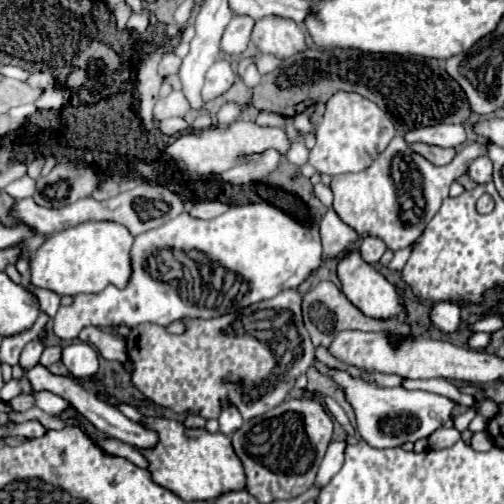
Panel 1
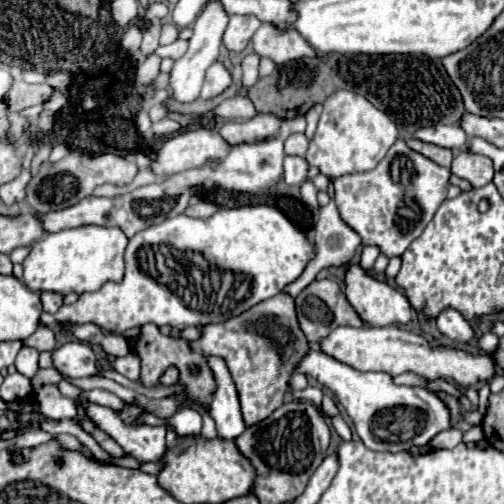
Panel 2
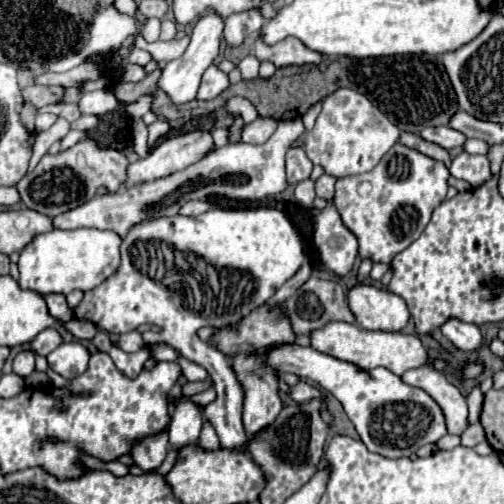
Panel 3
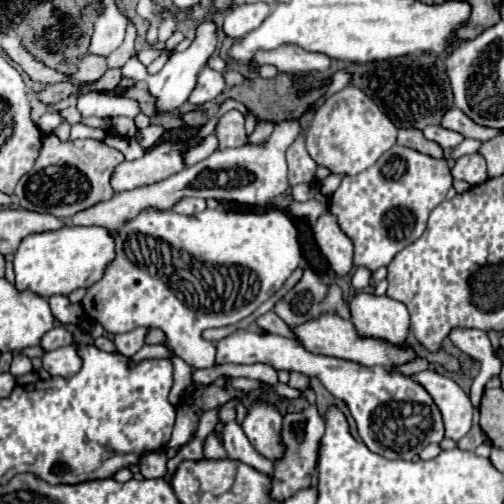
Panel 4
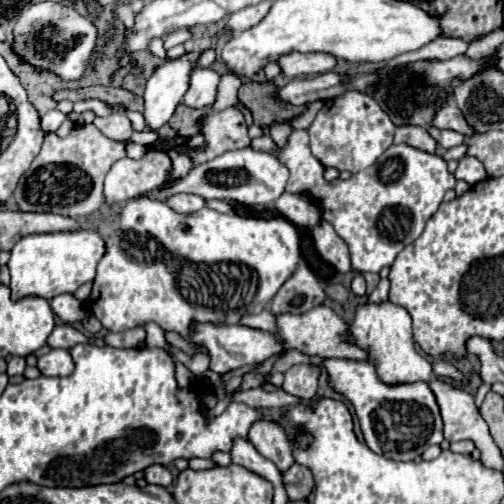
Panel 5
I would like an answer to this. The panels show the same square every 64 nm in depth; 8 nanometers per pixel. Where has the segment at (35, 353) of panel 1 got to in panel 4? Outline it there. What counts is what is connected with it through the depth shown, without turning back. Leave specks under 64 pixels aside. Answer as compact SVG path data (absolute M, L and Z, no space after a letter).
M14 354L10 372L12 372L14 376L22 376L22 374L32 372L32 362L30 362L30 358L28 358L26 354Z

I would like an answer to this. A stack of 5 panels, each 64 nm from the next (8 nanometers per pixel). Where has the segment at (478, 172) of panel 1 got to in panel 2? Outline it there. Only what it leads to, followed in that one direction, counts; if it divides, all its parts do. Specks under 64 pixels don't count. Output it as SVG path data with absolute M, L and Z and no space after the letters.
M462 152L452 162L452 174L466 178L474 188L486 186L488 182L492 182L492 174L494 174L492 160L488 160L486 156L480 156L480 154Z

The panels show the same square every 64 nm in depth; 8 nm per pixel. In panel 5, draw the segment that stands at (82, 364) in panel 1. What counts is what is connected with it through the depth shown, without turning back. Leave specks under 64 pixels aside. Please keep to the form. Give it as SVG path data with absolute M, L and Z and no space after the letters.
M50 350L38 358L38 368L44 376L70 376L74 372L70 350Z

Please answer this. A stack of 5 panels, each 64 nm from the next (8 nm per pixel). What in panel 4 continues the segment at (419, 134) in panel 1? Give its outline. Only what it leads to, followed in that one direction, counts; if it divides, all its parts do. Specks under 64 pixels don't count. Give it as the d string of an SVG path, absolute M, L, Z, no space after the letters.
M440 126L424 128L424 136L428 140L438 142L444 150L452 150L452 148L456 148L464 140L464 136L460 136L458 132L452 132L452 130L446 130L446 128L440 128Z

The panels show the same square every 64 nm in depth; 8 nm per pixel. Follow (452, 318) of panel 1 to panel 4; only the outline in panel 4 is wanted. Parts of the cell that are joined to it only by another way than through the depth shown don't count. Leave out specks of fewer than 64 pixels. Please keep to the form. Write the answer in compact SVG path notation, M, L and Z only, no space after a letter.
M452 328L450 336L448 336L462 352L466 352L468 356L476 358L482 362L482 370L478 374L478 378L472 382L470 388L470 400L472 406L478 408L480 406L480 398L484 392L484 384L488 382L488 378L498 376L500 372L500 360L494 354L494 348L490 346L490 340L486 336L486 332L476 330L476 328Z

